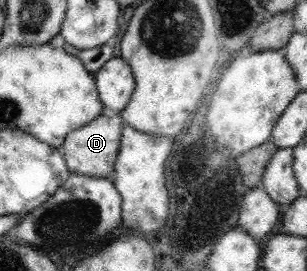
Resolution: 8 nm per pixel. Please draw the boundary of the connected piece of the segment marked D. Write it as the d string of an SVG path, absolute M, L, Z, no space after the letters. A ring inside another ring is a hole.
M97 115L91 121L67 133L59 151L64 158L68 173L112 180L113 165L119 151L122 120L120 115Z

